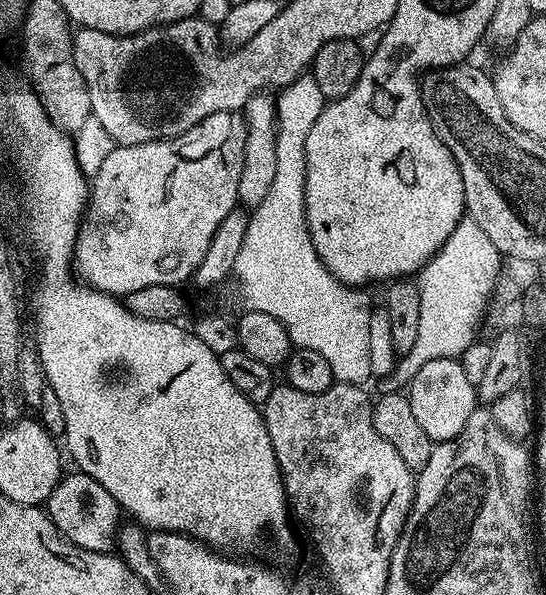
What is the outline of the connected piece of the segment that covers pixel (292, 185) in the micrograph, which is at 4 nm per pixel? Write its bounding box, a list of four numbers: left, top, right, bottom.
[232,73,372,385]

